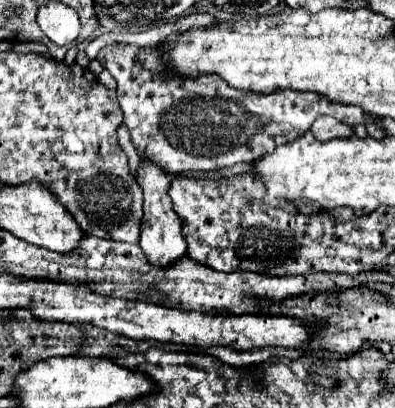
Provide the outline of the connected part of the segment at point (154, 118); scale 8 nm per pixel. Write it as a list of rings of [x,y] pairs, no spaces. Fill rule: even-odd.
[[[110,45],[98,53],[102,67],[118,81],[118,101],[132,143],[142,157],[152,159],[170,175],[188,171],[204,173],[236,163],[252,163],[256,157],[306,133],[320,115],[332,115],[352,127],[364,125],[368,117],[350,105],[332,105],[332,101],[318,93],[286,89],[262,95],[238,91],[214,75],[194,79],[172,77],[172,81],[160,81],[154,73],[140,69],[134,57],[136,45]]]

